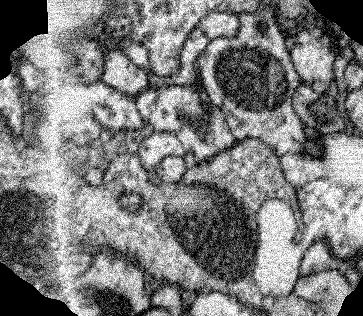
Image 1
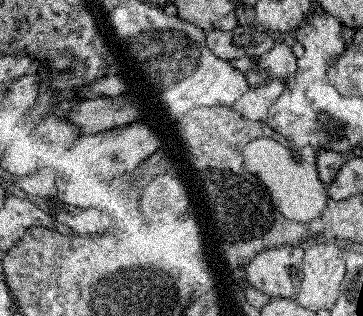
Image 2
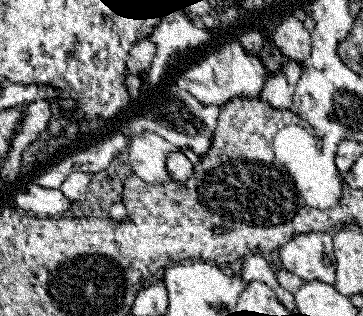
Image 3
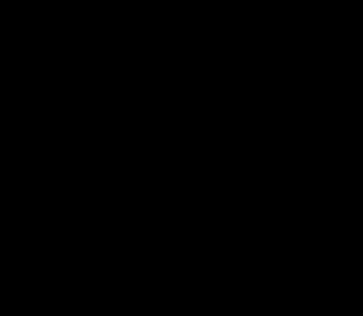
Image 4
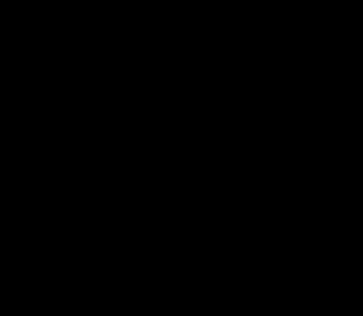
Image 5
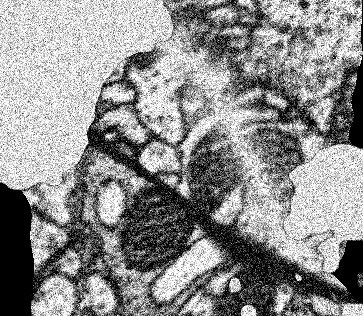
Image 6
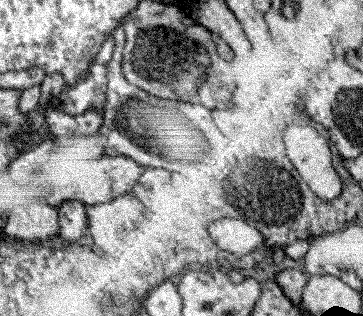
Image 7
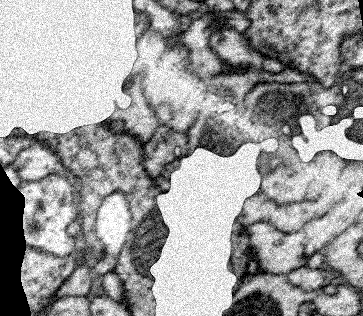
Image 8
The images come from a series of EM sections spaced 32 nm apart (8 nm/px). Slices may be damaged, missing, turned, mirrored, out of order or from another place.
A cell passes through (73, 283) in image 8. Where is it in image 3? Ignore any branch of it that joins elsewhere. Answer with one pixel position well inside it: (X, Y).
(290, 282)

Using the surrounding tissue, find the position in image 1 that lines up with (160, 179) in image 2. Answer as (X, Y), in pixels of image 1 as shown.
(129, 158)

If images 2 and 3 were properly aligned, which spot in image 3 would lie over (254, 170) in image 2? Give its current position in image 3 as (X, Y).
(283, 159)

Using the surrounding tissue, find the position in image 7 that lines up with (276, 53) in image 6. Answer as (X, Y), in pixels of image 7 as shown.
(71, 53)

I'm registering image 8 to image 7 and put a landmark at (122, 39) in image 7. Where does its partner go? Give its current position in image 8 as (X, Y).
(289, 81)

